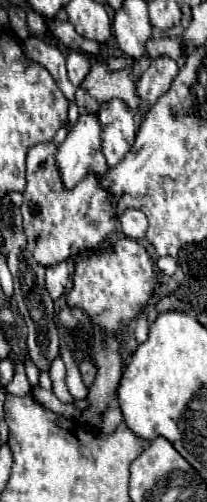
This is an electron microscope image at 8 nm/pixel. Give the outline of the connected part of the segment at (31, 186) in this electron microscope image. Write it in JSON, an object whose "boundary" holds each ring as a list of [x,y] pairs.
{"boundary":[[[41,143],[29,151],[27,189],[23,193],[25,201],[21,205],[29,251],[33,253],[37,263],[45,267],[55,265],[57,261],[63,261],[69,255],[97,249],[119,229],[115,203],[105,197],[105,189],[101,189],[101,175],[89,175],[75,189],[65,191],[57,173],[55,155],[55,143]]]}

